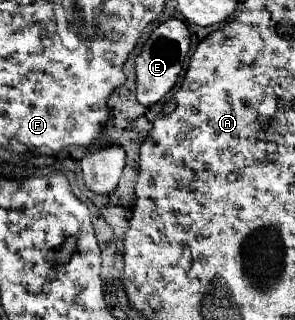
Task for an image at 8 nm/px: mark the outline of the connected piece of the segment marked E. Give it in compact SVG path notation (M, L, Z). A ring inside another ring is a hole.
M171 18L163 24L159 24L159 28L145 42L143 52L137 56L137 64L135 64L136 97L139 103L143 106L153 106L177 84L177 78L183 70L187 54L189 54L187 24L177 20L177 18Z

